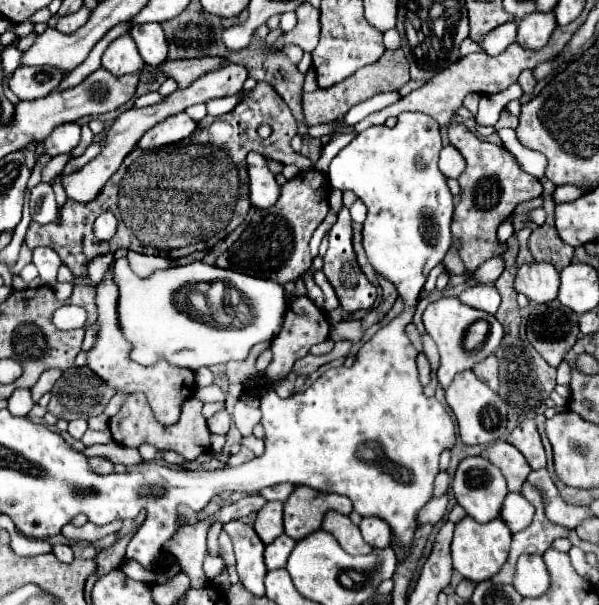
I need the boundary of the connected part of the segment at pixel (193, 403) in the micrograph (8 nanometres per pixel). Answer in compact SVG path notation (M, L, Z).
M131 394L125 400L125 404L121 406L121 410L109 420L109 428L111 428L113 440L123 446L137 448L141 442L149 442L149 444L157 446L159 450L175 450L191 462L191 460L195 460L195 456L199 456L201 452L209 452L209 448L211 448L211 430L207 426L207 420L201 414L201 406L203 406L203 402L195 394L189 396L183 402L179 420L171 426L163 426L161 422L155 420L147 398L143 394Z

